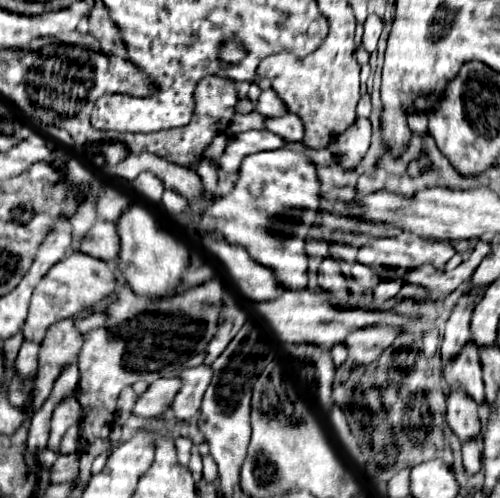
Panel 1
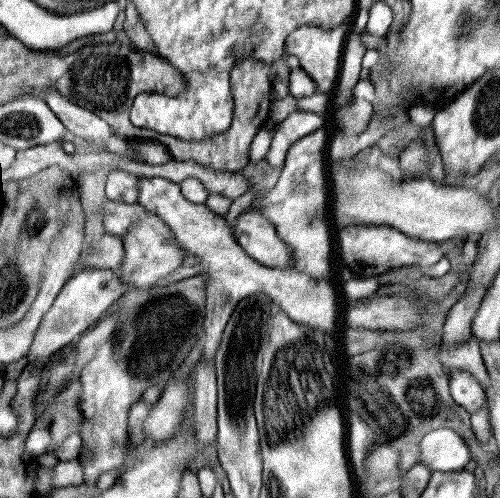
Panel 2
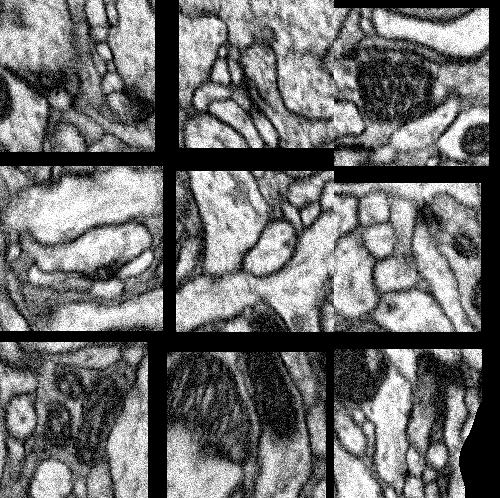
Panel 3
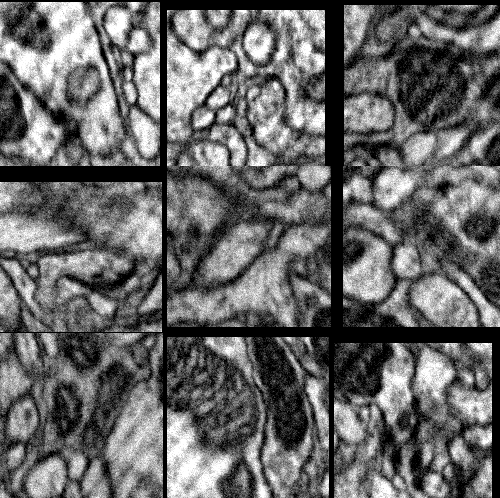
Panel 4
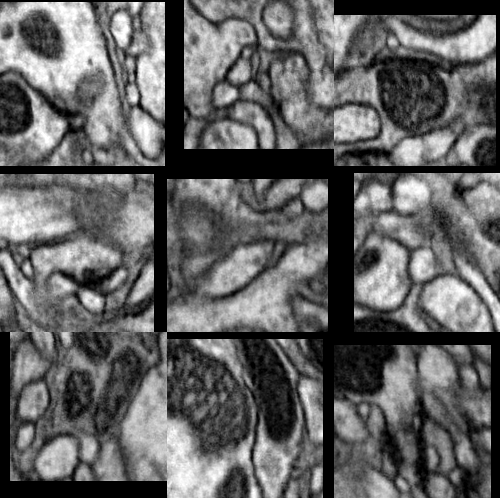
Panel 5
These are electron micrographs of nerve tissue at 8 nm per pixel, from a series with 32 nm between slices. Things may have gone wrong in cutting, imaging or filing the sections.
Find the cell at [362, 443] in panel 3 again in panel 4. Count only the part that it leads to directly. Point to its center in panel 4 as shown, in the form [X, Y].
[343, 416]

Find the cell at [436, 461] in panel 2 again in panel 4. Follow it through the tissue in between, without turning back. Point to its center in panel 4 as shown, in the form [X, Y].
[49, 477]

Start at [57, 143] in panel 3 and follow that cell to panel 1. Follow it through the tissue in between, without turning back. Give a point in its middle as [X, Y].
[419, 165]

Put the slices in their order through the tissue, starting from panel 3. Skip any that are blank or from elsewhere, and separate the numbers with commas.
3, 2, 1, 5, 4

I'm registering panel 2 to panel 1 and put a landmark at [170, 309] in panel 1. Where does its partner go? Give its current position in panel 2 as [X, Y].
[169, 292]

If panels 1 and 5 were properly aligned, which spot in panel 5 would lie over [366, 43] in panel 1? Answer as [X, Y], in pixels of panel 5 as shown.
[126, 38]

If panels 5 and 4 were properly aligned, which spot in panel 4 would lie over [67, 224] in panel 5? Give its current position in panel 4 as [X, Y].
[77, 236]

